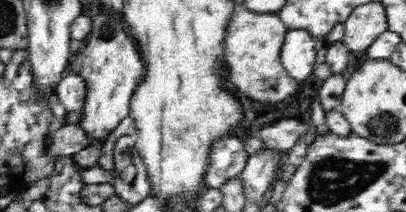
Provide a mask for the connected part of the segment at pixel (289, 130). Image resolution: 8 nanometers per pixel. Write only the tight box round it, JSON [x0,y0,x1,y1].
[258,119,308,151]

